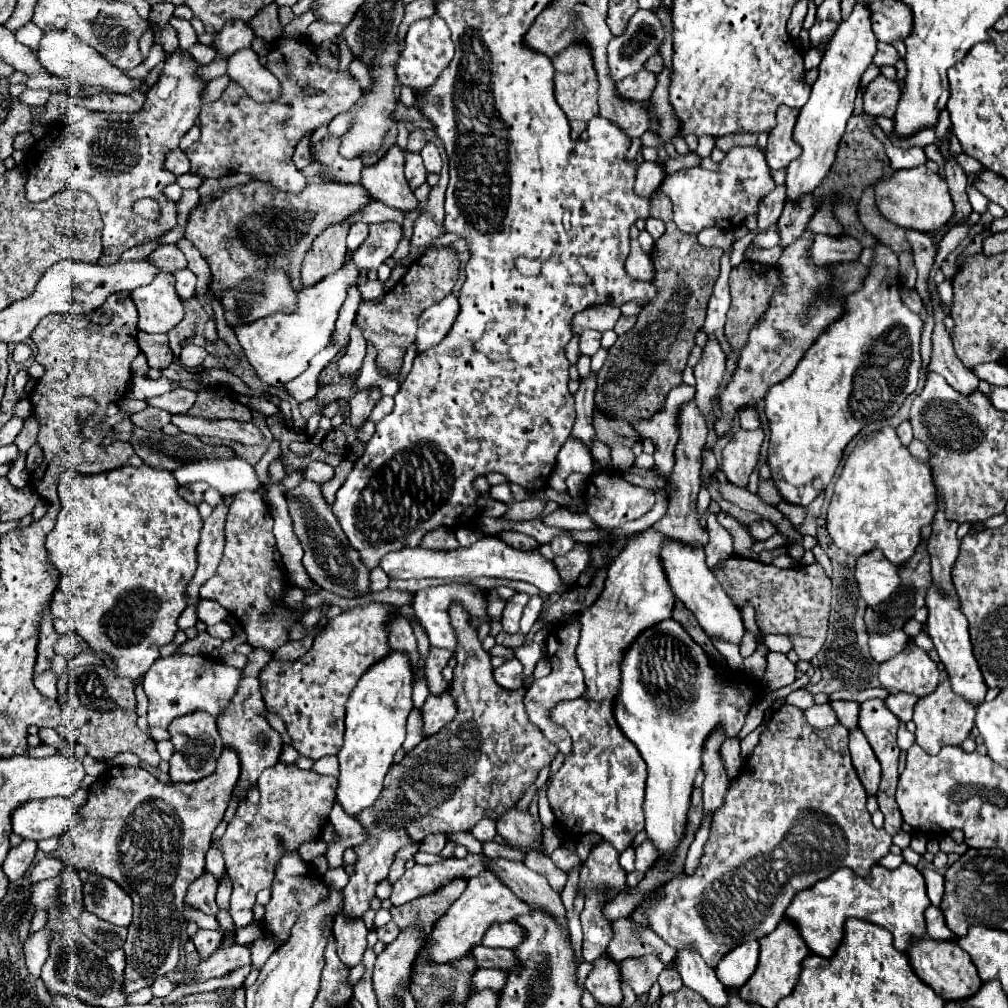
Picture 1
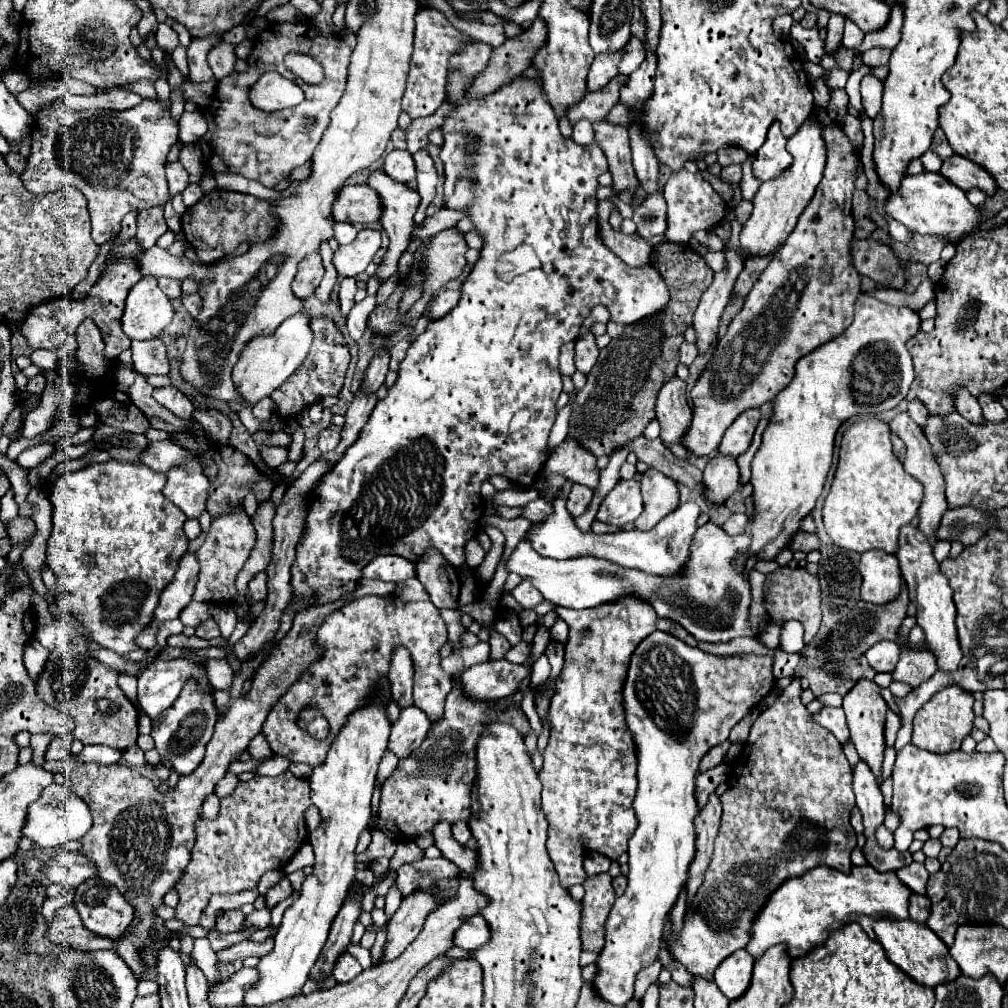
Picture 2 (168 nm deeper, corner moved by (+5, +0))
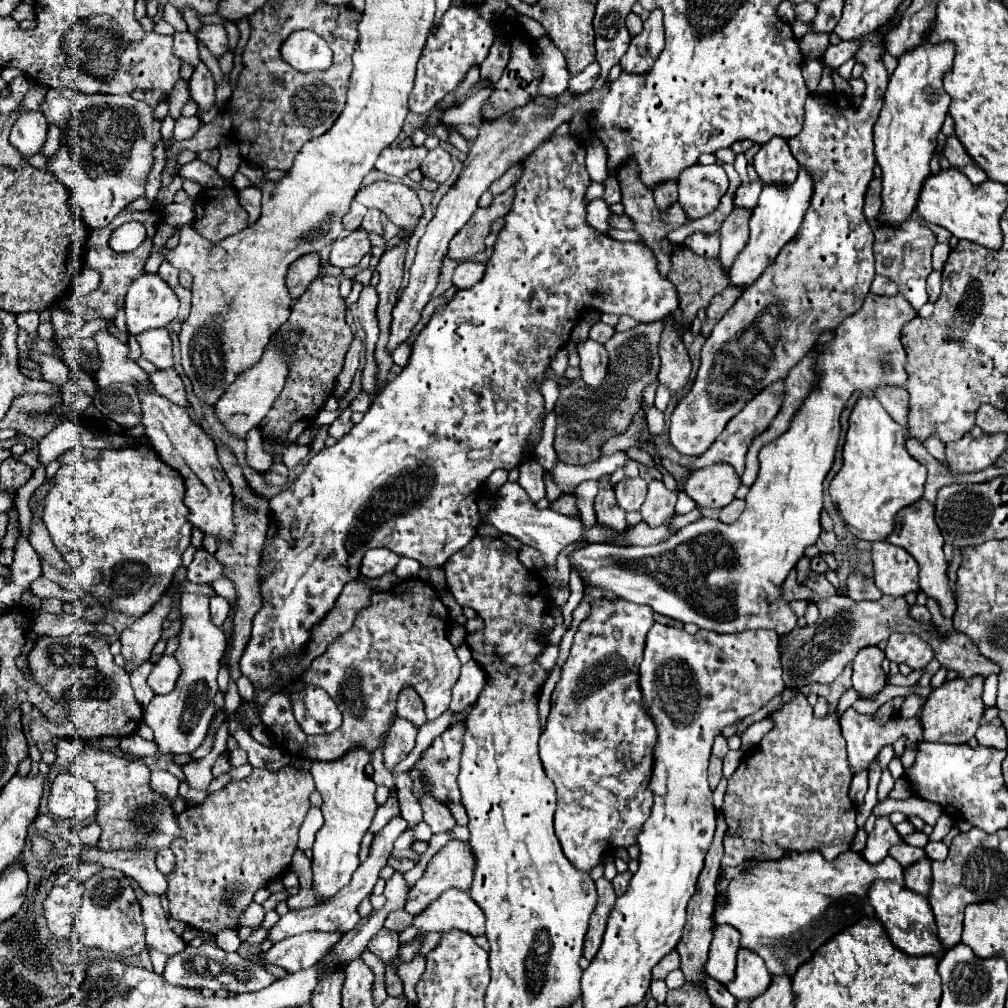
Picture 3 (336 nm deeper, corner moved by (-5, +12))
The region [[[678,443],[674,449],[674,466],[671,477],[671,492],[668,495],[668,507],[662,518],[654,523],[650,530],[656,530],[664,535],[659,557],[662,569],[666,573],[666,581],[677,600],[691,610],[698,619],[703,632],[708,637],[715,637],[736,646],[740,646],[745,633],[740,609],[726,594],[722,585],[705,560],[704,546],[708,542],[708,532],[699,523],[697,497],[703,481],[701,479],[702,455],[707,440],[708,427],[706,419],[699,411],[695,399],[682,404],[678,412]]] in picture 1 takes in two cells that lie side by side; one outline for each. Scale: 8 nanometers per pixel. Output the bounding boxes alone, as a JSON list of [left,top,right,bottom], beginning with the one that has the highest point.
[[650,399,708,546],[659,537,745,646]]

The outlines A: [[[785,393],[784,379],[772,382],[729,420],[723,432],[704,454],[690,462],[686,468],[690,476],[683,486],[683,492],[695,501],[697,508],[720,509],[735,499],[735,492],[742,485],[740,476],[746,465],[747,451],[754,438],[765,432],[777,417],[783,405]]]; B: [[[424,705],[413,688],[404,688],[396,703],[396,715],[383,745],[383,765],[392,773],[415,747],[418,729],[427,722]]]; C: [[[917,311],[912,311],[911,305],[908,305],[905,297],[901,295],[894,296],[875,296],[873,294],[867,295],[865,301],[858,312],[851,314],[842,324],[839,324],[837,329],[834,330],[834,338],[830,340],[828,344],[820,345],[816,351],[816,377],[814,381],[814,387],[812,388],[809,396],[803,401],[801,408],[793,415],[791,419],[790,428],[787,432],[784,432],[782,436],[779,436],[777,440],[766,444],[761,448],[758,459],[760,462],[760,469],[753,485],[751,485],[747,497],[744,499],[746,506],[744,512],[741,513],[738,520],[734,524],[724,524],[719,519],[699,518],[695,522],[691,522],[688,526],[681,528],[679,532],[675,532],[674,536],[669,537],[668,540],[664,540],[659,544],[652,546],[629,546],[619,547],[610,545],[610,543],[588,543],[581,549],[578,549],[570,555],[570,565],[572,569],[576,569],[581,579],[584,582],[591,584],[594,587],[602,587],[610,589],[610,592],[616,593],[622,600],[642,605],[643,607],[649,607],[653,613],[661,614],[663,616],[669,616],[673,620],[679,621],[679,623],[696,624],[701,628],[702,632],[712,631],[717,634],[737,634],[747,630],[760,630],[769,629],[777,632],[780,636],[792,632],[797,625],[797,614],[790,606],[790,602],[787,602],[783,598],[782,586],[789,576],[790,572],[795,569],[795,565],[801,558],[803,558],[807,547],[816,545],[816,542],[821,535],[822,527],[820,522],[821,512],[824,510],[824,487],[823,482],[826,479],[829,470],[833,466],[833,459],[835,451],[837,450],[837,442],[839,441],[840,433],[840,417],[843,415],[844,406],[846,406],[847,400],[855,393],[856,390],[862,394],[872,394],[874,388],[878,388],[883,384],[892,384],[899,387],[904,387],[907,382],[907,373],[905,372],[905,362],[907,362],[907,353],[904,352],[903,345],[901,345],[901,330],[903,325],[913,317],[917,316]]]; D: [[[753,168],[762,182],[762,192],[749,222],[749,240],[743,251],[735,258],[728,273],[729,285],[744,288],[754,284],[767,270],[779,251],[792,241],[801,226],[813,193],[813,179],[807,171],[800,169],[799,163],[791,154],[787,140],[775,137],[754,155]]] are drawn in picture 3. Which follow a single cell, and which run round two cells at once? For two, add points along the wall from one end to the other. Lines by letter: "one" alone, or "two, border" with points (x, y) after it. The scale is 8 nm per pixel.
A: two, border (690, 475), (693, 471), (710, 466), (713, 463), (725, 463), (739, 476)
B: two, border (395, 718), (404, 718), (417, 729)
C: one
D: two, border (799, 168), (798, 174), (791, 184), (762, 183)

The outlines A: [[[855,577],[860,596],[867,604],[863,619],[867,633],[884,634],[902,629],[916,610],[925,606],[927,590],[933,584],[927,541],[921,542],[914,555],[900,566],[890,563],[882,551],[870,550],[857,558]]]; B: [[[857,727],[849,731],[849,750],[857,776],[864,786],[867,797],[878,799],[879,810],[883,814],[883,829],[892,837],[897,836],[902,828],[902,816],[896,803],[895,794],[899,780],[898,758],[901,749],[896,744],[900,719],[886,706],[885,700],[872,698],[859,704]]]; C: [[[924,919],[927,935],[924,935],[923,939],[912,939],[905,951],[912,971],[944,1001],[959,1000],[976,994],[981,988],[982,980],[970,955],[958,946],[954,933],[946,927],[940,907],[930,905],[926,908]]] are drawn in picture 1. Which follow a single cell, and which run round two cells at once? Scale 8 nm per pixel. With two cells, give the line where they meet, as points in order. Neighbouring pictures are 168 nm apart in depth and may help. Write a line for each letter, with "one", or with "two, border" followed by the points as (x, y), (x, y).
A: two, border (898, 566), (897, 572), (900, 582), (896, 589), (879, 603), (867, 605)
B: two, border (857, 726), (870, 746), (880, 767), (880, 780), (875, 794)
C: two, border (927, 936), (938, 940), (954, 939)

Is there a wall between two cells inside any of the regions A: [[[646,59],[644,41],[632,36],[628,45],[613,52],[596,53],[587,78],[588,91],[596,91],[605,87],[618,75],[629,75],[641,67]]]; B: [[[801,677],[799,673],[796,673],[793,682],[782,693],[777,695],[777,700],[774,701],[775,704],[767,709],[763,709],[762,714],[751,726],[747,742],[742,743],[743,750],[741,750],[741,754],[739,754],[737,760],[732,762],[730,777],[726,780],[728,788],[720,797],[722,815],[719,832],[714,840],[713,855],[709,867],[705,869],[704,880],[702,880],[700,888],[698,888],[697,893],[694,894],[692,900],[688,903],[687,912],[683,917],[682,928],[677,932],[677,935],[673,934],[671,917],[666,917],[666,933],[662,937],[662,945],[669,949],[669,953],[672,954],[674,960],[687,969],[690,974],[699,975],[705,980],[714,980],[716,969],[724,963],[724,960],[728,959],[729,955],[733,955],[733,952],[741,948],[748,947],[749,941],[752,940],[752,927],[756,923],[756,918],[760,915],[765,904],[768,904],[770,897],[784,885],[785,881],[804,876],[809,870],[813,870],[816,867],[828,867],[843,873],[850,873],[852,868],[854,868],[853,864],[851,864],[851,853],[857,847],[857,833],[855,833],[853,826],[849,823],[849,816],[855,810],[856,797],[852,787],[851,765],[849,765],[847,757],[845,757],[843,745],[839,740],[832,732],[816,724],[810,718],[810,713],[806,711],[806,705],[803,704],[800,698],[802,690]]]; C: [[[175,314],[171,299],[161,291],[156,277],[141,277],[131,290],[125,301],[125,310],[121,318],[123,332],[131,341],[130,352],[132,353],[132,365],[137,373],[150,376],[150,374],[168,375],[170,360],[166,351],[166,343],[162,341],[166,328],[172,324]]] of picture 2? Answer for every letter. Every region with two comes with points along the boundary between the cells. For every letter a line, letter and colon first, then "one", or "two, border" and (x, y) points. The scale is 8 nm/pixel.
A: two, border (627, 46), (627, 53), (619, 62), (620, 74)
B: one
C: two, border (160, 337), (134, 339), (132, 341)

